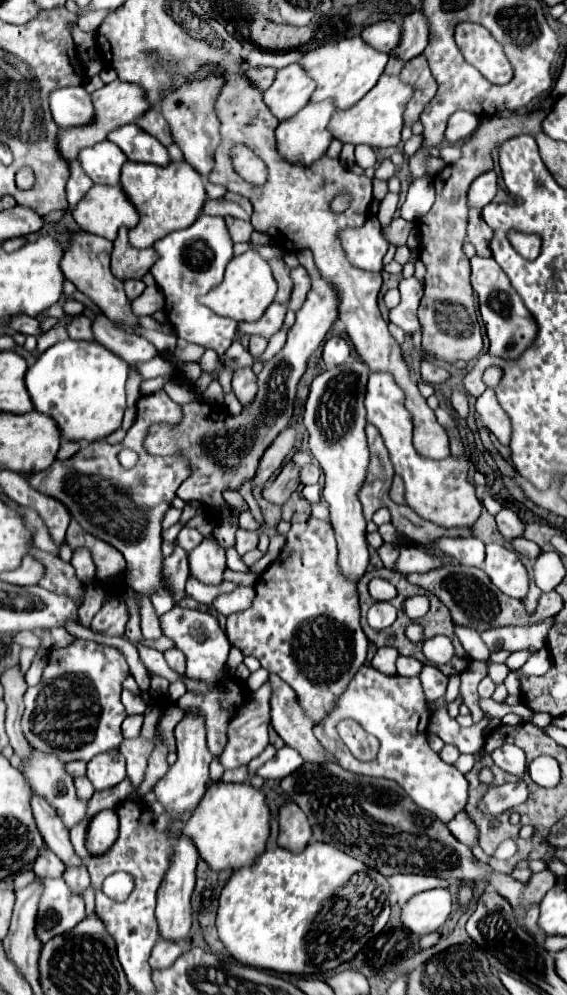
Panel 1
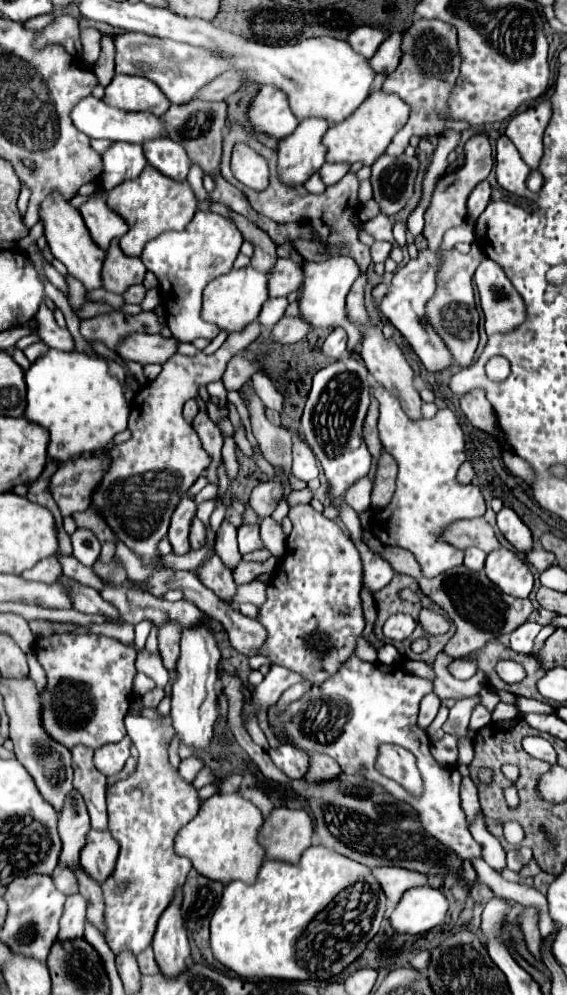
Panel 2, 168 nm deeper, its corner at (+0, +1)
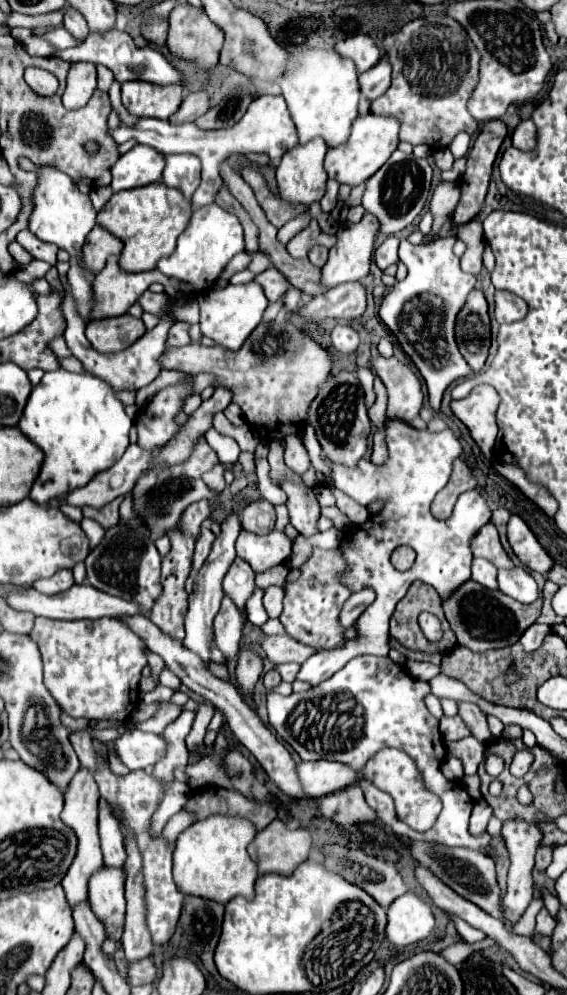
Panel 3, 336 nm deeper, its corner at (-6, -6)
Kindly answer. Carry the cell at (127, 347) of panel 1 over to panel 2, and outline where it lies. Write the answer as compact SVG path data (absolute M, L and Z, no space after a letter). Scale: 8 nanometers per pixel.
M131 333L119 341L115 351L125 361L137 361L141 365L165 363L177 353L177 339L163 339L161 335Z

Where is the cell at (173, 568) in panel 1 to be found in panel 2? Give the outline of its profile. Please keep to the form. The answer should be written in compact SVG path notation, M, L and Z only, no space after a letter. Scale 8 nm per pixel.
M183 497L171 517L171 525L167 533L167 539L171 541L175 555L185 555L191 551L187 537L189 537L189 525L193 517L195 517L195 503L193 499Z

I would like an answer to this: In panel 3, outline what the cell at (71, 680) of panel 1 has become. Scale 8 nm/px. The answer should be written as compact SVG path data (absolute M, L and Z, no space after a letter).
M35 618L29 634L43 654L43 678L47 690L63 712L87 720L125 720L139 702L141 670L147 666L147 644L127 628L123 620L51 620Z

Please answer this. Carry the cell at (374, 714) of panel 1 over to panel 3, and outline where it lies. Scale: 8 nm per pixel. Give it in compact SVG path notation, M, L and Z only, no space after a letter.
M359 656L353 658L345 668L335 672L331 678L327 678L323 684L311 686L305 692L293 692L289 696L281 696L277 692L267 694L267 710L271 726L285 742L295 748L301 760L337 760L353 768L361 768L375 752L385 746L403 750L415 761L425 787L441 798L443 810L437 822L427 832L415 832L407 824L399 822L393 800L385 792L381 792L373 784L363 782L361 788L367 804L395 834L407 836L411 840L481 850L491 842L491 836L469 834L473 800L461 782L449 782L441 774L443 756L437 754L437 746L443 748L443 740L437 718L429 714L423 702L427 694L429 684L409 676L407 670L395 664L391 658Z

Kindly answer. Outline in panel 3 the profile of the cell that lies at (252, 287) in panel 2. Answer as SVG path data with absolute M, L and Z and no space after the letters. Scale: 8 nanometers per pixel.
M257 282L249 284L239 284L233 286L229 284L227 288L211 288L209 292L201 292L197 296L199 306L201 306L201 332L203 336L211 338L215 344L227 348L227 350L239 350L245 338L253 332L253 328L261 322L261 316L269 304L269 300L263 294L263 288Z

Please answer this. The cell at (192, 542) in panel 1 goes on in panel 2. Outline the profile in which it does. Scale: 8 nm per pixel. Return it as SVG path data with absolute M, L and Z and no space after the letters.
M197 517L191 523L189 541L191 541L191 549L201 549L203 543L205 543L205 527L203 527L203 523Z

